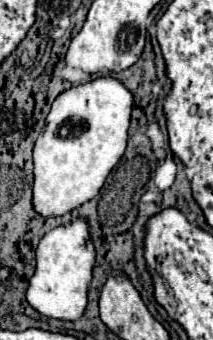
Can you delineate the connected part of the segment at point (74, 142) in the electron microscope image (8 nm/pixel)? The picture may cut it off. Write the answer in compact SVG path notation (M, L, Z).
M102 76L92 82L72 86L58 94L50 114L46 116L46 126L42 128L34 144L34 210L38 214L42 214L44 218L68 214L70 210L92 200L100 192L108 174L126 150L132 106L132 92L120 80L110 76Z

